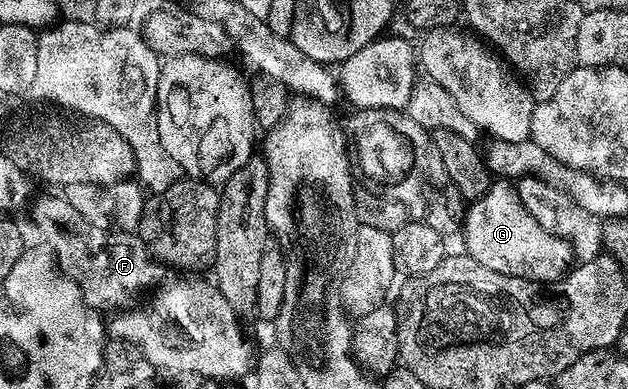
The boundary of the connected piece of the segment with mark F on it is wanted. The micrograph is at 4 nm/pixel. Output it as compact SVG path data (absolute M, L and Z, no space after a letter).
M62 195L45 196L37 201L31 216L41 236L40 241L54 253L63 274L78 284L82 298L91 309L102 310L109 306L122 309L132 303L135 294L164 281L163 264L152 258L138 235L97 228L82 219Z

